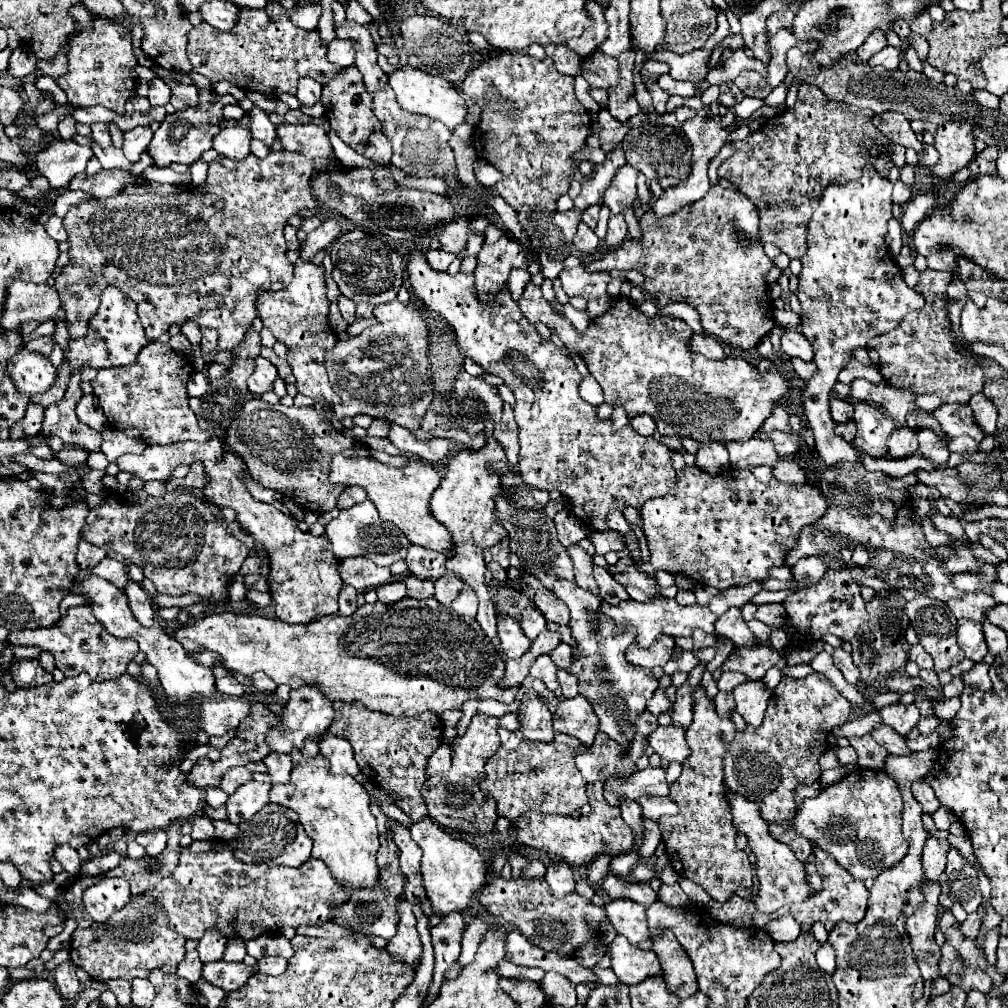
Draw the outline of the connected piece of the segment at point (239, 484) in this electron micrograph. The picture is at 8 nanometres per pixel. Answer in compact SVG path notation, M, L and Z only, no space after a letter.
M226 450L220 462L206 462L206 472L210 474L210 484L204 488L204 494L220 508L234 508L238 514L238 522L242 528L252 532L252 536L264 544L270 560L270 596L276 606L276 618L286 622L314 622L320 616L338 612L338 592L344 586L340 576L336 576L336 556L330 552L330 544L326 536L312 536L310 532L302 532L296 522L276 510L272 504L264 504L252 498L246 490L240 474L246 464L240 456L234 456L232 450Z

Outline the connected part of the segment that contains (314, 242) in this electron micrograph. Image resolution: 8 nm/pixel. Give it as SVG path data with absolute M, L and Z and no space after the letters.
M324 220L314 232L310 232L308 236L306 236L306 242L302 244L302 252L300 252L300 256L304 258L304 260L312 260L314 258L314 254L318 252L318 250L326 250L334 240L336 240L336 236L340 234L340 224L336 222L336 220Z

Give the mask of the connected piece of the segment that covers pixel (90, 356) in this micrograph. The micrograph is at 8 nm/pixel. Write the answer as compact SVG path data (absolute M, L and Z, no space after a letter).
M106 288L102 292L98 312L88 322L86 336L82 336L82 338L70 338L68 350L64 352L64 362L62 362L62 366L58 366L58 378L56 378L54 386L48 392L40 394L40 396L32 396L32 402L38 402L44 408L50 406L50 404L60 402L62 396L64 396L64 392L66 392L70 374L74 370L78 370L82 366L100 370L100 368L114 368L114 366L134 364L136 358L138 358L138 354L140 354L140 350L146 344L148 344L148 340L146 340L144 328L142 328L142 324L138 320L136 304L126 294L122 294L118 288Z

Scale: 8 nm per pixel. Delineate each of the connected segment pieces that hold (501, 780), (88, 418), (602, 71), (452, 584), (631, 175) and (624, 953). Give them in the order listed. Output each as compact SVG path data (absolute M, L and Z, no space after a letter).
M498 728L500 748L486 762L486 776L480 784L486 796L492 796L498 804L498 814L508 820L518 820L526 812L560 814L566 816L588 804L586 782L580 776L574 754L582 754L588 748L576 744L572 736L558 736L552 744L532 744L521 732Z
M86 394L86 396L78 402L76 414L78 414L80 422L84 422L86 426L90 426L90 428L94 428L94 430L98 430L98 432L102 432L102 430L108 428L108 420L106 420L106 416L104 416L104 410L100 408L98 398L92 396L92 394Z
M594 50L588 62L582 64L582 78L592 86L592 88L604 88L608 90L610 86L618 84L618 62L616 66L612 64L610 56L602 56L602 52Z
M446 572L442 578L434 580L436 586L436 594L434 598L440 600L440 604L452 604L452 600L458 596L460 588L464 586L464 582L458 576L452 576L452 572Z
M620 166L610 186L602 194L602 204L610 208L610 214L620 214L624 208L632 206L636 198L636 178L638 170L632 166Z
M616 936L608 946L608 954L612 958L612 970L624 984L640 984L642 980L662 974L660 960L650 950L640 950L632 946L624 936Z

